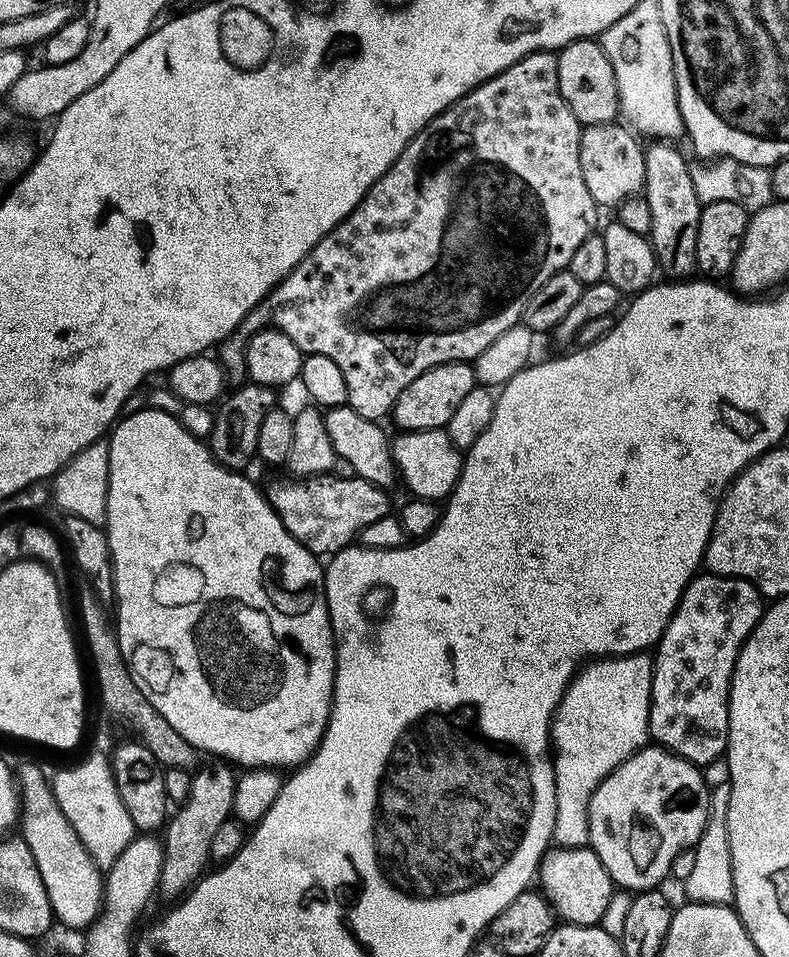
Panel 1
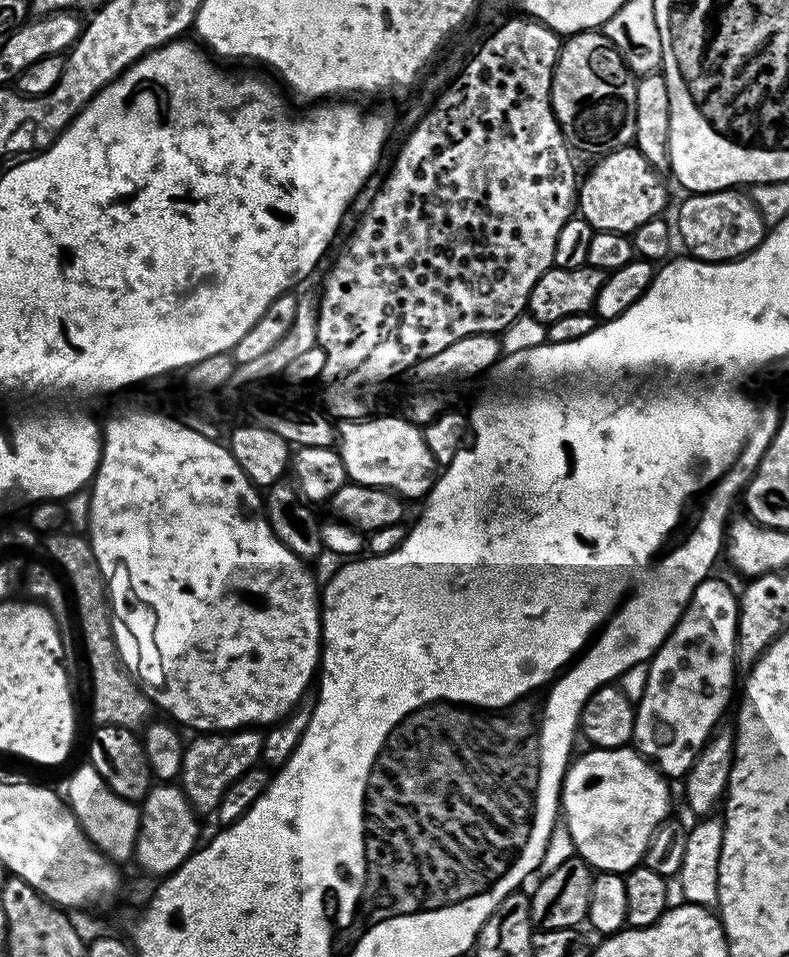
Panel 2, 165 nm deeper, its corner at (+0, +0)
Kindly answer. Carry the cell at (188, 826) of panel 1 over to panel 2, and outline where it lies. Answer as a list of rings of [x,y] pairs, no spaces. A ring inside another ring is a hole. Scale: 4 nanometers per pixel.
[[[233,730],[227,734],[200,734],[197,735],[196,764],[197,768],[185,766],[180,769],[178,777],[182,791],[192,803],[197,813],[215,813],[220,799],[228,792],[228,787],[235,780],[249,775],[257,763],[261,763],[264,755],[264,736],[256,730]]]

